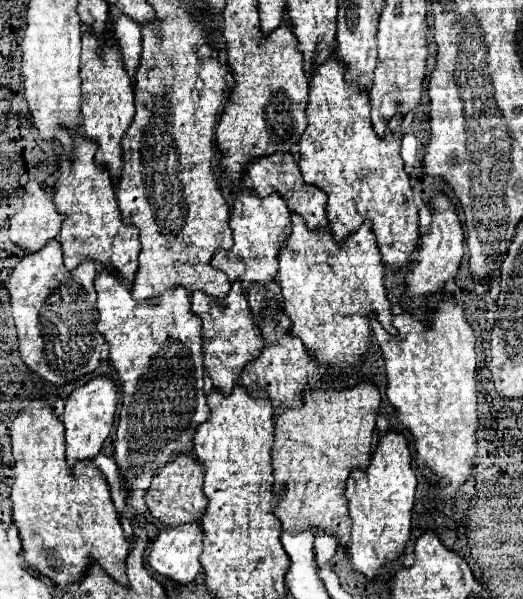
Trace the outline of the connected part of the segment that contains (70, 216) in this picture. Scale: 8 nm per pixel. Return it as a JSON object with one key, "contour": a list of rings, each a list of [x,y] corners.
{"contour":[[[79,134],[73,136],[77,146],[75,146],[75,158],[69,160],[65,156],[59,158],[59,172],[61,178],[53,190],[53,202],[57,204],[57,210],[67,216],[59,234],[59,244],[63,248],[63,258],[65,258],[65,268],[73,270],[77,268],[83,260],[91,260],[91,262],[99,262],[107,268],[115,268],[115,272],[121,274],[121,278],[125,278],[129,284],[133,284],[133,276],[137,274],[139,268],[139,232],[137,228],[129,228],[123,224],[121,220],[121,212],[117,208],[117,198],[115,198],[115,188],[111,184],[111,176],[105,168],[97,168],[93,156],[95,156],[95,144],[89,142],[89,138],[81,138]]]}

